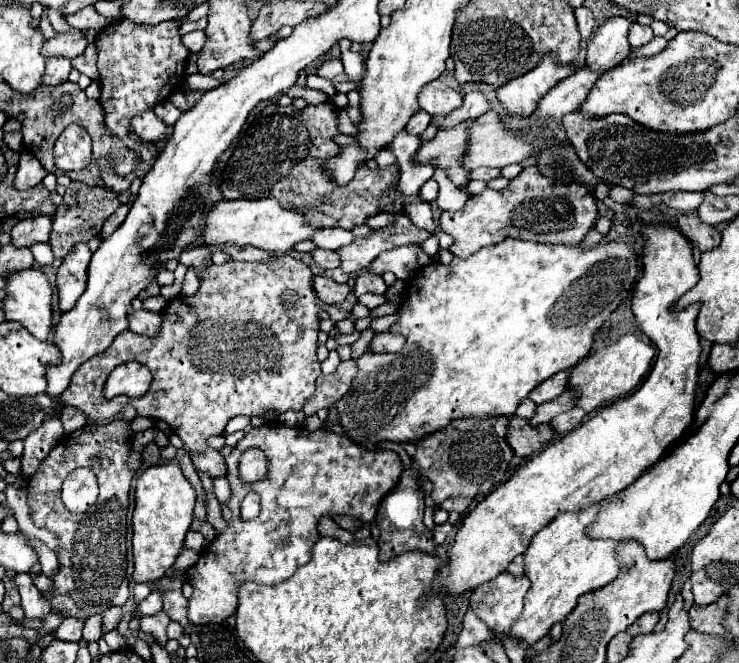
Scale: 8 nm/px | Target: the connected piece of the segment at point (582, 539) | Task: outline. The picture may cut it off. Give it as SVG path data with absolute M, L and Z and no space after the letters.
M597 503L581 513L563 513L557 515L551 525L547 525L525 551L525 575L531 581L531 589L525 597L525 609L505 635L493 635L485 643L499 643L503 645L505 639L525 641L529 645L543 639L555 623L563 623L567 615L577 607L577 599L583 593L595 591L615 577L619 573L621 565L615 559L615 549L619 547L619 541L595 541L587 539L585 527L595 521L599 509L605 503Z

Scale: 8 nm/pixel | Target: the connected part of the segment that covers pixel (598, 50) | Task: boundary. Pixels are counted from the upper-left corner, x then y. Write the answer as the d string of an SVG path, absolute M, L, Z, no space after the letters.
M625 17L607 19L597 29L595 37L589 39L585 67L593 71L599 71L599 69L607 71L619 65L631 53L631 47L627 41L629 27L631 27L631 21Z

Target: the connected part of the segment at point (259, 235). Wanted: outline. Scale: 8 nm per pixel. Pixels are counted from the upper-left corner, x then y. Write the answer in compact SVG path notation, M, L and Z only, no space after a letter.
M237 199L237 201L217 201L207 213L207 223L201 233L205 245L237 245L237 247L259 247L273 253L287 253L295 243L305 241L315 229L305 225L305 217L283 209L275 199Z

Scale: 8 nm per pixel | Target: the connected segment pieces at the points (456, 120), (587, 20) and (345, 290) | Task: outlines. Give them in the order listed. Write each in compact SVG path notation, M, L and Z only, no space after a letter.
M471 91L465 95L461 109L455 109L453 113L445 115L445 117L433 117L431 125L435 125L437 129L451 129L451 125L459 125L467 119L479 117L489 109L489 101L485 99L485 95L481 91Z
M579 7L579 9L575 9L575 17L577 17L577 23L579 23L581 37L583 39L589 39L591 33L593 33L593 25L595 25L593 13L587 7Z
M321 275L315 277L315 291L323 303L343 303L349 295L349 285L335 283L333 279L325 279Z

